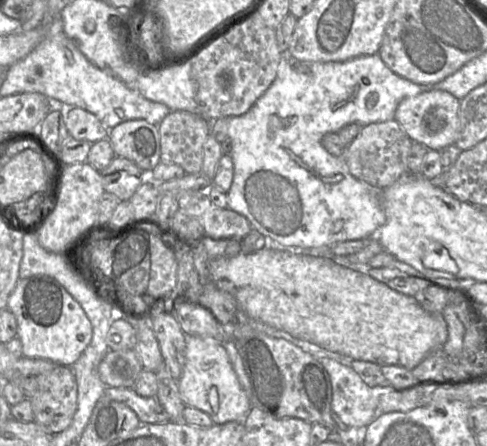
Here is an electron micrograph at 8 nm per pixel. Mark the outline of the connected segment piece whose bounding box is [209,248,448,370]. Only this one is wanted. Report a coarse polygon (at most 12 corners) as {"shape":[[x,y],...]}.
{"shape":[[263,248],[209,264],[250,318],[409,370],[442,314],[330,259]]}

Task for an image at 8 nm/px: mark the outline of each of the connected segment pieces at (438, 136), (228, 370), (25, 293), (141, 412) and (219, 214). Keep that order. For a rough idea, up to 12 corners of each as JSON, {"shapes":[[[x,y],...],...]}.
{"shapes":[[[447,91],[401,100],[394,120],[440,151],[459,137],[460,100]],[[186,335],[177,383],[213,424],[252,408],[220,341]],[[19,279],[7,301],[26,358],[71,367],[92,340],[55,279]],[[107,387],[104,395],[132,409],[141,424],[169,421],[156,397],[133,388]],[[212,203],[202,215],[205,236],[241,239],[245,216]]]}

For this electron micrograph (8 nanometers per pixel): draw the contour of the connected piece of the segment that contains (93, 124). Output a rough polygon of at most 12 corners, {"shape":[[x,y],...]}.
{"shape":[[63,107],[70,137],[90,143],[108,138],[94,114]]}

